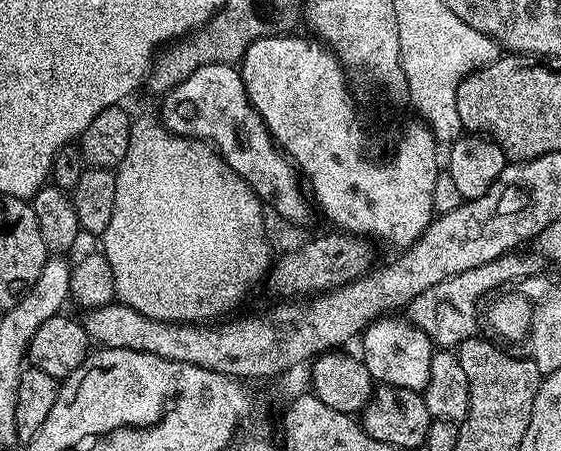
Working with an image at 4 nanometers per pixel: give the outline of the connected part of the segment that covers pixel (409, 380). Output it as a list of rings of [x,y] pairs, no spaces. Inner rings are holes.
[[[383,315],[367,325],[361,334],[362,353],[360,359],[368,367],[375,382],[421,391],[428,383],[432,371],[432,359],[436,352],[433,341],[402,315]]]

